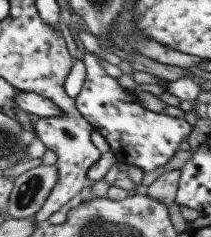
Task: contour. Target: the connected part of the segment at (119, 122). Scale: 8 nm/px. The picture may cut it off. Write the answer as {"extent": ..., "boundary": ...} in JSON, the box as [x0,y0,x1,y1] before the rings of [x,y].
{"extent":[75,52,193,173],"boundary":[[[86,52],[82,58],[87,74],[78,97],[75,97],[78,111],[108,140],[118,162],[138,167],[144,173],[162,169],[179,150],[180,143],[187,141],[193,127],[184,117],[176,118],[146,110],[138,102],[136,92],[122,88],[116,78],[100,66],[96,56]]]}

